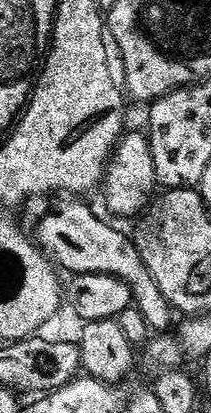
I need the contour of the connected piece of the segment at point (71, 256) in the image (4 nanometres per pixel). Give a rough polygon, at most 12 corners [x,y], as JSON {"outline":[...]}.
{"outline":[[61,198],[35,240],[58,269],[127,282],[154,333],[175,309],[128,235]]}

